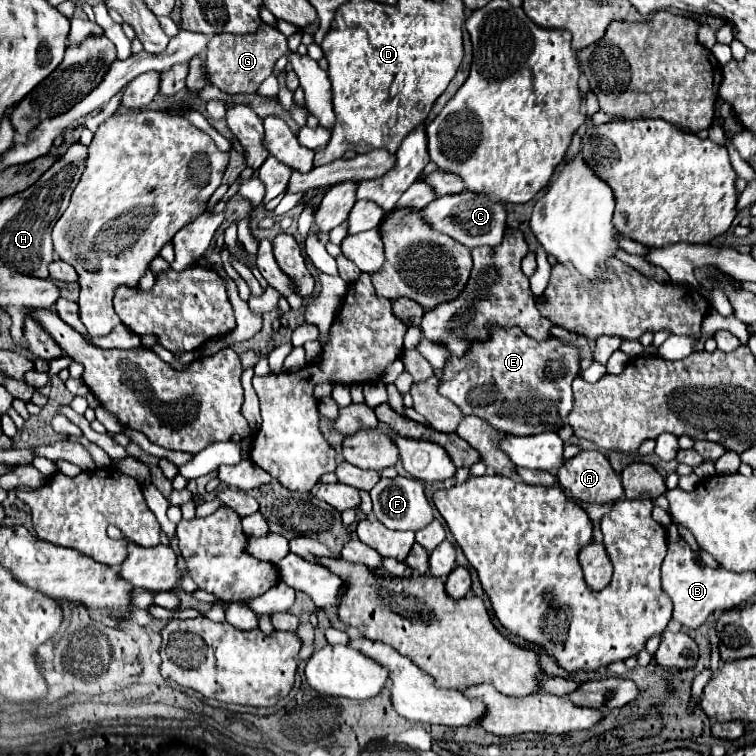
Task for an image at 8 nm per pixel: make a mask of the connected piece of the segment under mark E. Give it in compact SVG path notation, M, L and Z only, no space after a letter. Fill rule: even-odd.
M491 325L487 341L475 341L465 351L463 357L451 355L445 361L443 375L439 379L439 393L451 399L465 415L477 415L497 431L505 431L509 435L539 435L545 431L557 431L567 423L567 415L573 407L571 383L577 375L579 375L579 349L575 347L575 343L563 343L559 339L535 341L529 339L519 327L503 329ZM525 395L529 395L531 399L525 401Z

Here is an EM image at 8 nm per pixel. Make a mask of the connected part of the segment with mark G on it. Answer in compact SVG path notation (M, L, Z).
M261 23L257 35L215 35L207 47L205 73L209 83L223 93L255 93L271 75L273 65L281 55L287 55L287 37L275 27Z

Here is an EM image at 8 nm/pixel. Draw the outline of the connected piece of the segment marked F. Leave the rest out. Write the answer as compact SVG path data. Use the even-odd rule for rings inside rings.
M397 475L395 479L381 479L371 491L373 515L387 527L395 531L419 531L433 521L433 507L425 497L423 485L417 479L407 479Z

